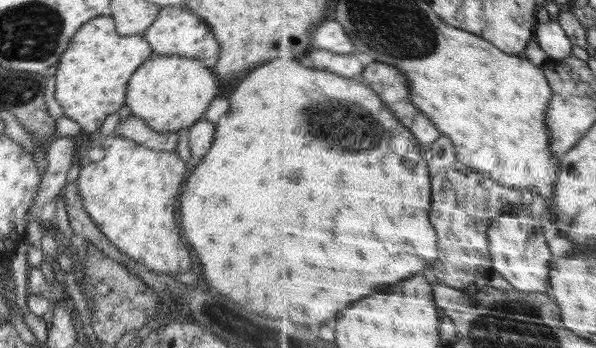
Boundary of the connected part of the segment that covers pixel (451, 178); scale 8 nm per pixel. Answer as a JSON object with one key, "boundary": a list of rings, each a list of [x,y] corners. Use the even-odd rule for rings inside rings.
{"boundary":[[[445,134],[433,146],[425,148],[424,156],[433,170],[434,177],[435,204],[432,221],[437,226],[442,254],[435,264],[441,268],[432,268],[437,270],[439,282],[464,291],[479,278],[493,280],[497,272],[488,235],[492,220],[511,214],[516,208],[529,207],[538,194],[533,189],[507,186],[484,172],[467,166],[458,159],[455,144]]]}

